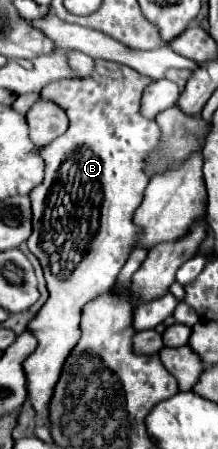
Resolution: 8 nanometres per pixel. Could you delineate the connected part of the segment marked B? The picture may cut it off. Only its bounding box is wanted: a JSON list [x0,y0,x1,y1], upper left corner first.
[23,58,159,424]

